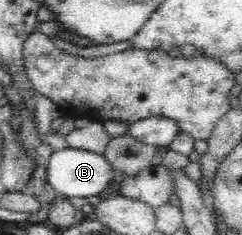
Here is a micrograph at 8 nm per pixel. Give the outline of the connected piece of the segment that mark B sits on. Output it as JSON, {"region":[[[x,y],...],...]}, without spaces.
{"region":[[[66,147],[63,150],[56,150],[47,161],[47,177],[49,184],[57,194],[62,194],[71,198],[87,198],[88,196],[98,196],[115,176],[113,165],[105,159],[104,154],[97,152],[87,152],[75,148]]]}

